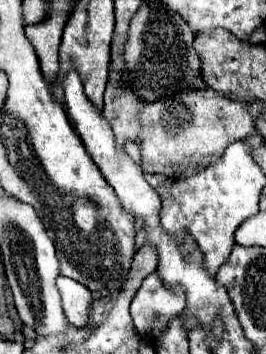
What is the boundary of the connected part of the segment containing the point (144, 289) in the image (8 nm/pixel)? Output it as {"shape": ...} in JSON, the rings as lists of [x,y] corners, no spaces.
{"shape":[[[153,272],[143,280],[131,302],[131,318],[141,336],[157,336],[167,322],[185,310],[183,286],[167,286]]]}

